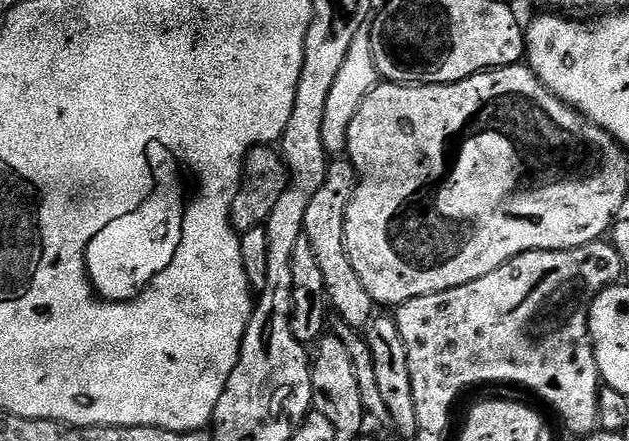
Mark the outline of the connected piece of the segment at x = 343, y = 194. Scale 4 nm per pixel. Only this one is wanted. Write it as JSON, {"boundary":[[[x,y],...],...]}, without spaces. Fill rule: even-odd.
{"boundary":[[[330,173],[322,185],[309,198],[307,210],[303,216],[303,236],[307,244],[311,244],[311,252],[323,275],[325,297],[328,305],[337,313],[336,317],[354,328],[363,328],[374,315],[375,303],[367,288],[363,288],[363,280],[359,280],[359,272],[355,272],[351,260],[347,256],[345,243],[345,217],[349,207],[351,182],[341,174]]]}

